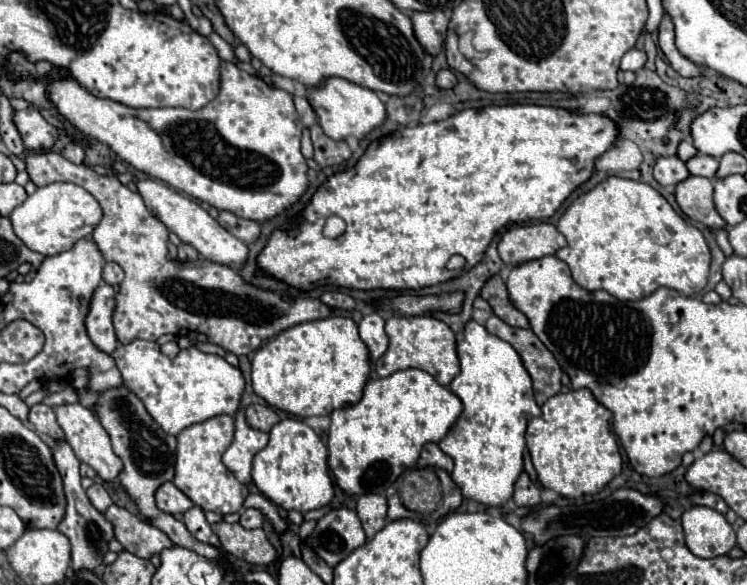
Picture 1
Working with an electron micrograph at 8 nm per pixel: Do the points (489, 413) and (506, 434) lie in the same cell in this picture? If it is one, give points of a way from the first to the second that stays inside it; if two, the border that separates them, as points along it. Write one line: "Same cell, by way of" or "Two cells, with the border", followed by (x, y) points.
Same cell, by way of (498, 415), (498, 433)

